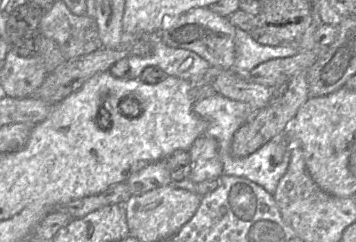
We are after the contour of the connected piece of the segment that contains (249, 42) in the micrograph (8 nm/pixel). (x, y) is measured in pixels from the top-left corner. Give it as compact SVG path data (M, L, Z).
M236 27L236 57L233 70L236 73L248 72L263 62L276 58L290 57L295 55L297 51L295 44L261 45L248 32Z

